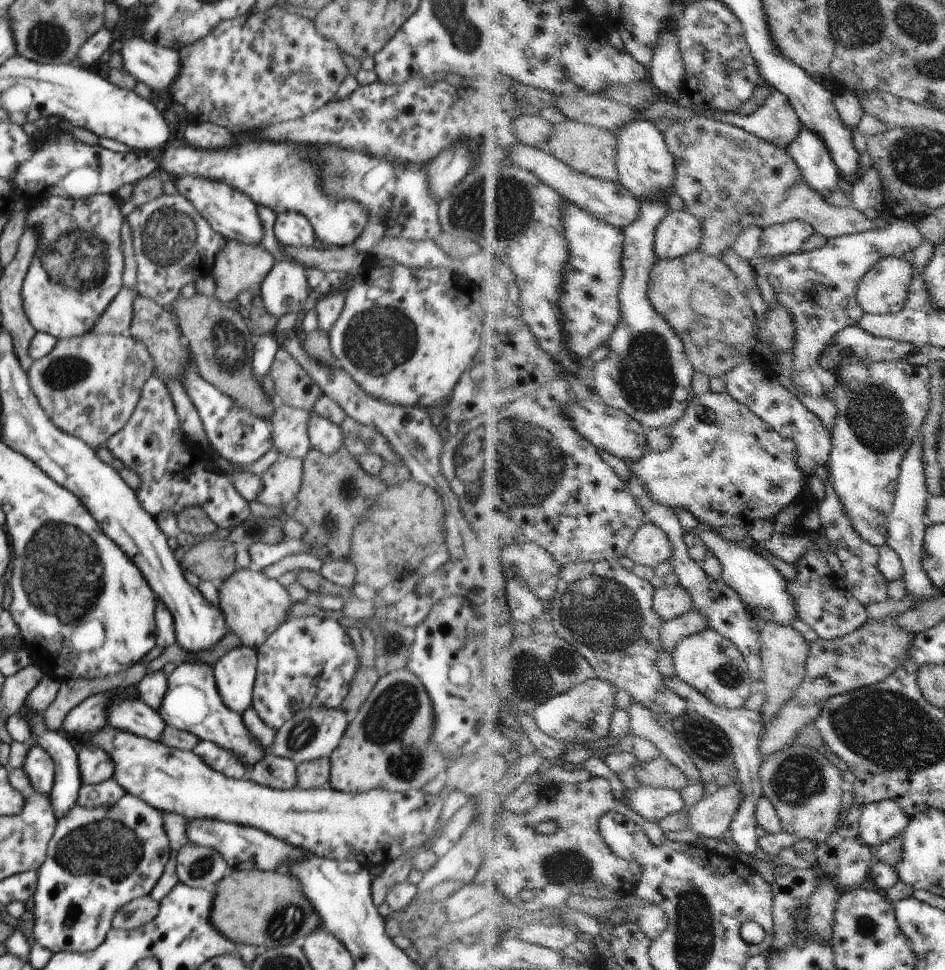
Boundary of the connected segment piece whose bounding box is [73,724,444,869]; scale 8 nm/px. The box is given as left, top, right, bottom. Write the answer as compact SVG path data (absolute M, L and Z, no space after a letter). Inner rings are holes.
M106 724L94 734L84 734L73 740L76 747L98 746L100 750L111 756L115 771L114 780L128 794L143 799L150 806L172 814L179 814L188 820L222 820L239 824L240 826L254 826L260 828L292 846L306 848L306 851L331 858L332 860L355 860L363 867L385 867L394 858L404 854L408 850L420 848L435 830L436 823L442 812L443 798L438 795L425 793L421 790L409 790L406 793L390 791L387 789L372 789L362 793L346 793L334 790L325 785L312 789L280 790L268 788L248 779L228 778L210 766L204 764L192 751L183 751L166 746L162 741L153 741L146 737L140 737L126 730L118 730Z

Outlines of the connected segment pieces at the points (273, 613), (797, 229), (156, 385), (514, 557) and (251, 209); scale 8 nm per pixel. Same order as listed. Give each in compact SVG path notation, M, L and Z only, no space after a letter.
M254 566L248 569L238 567L230 578L218 585L218 589L219 609L225 616L228 628L240 638L242 645L253 649L260 648L268 640L268 636L290 618L288 611L293 603L287 588L276 579L269 579Z
M792 220L786 224L770 226L765 229L760 255L764 258L776 258L800 253L802 246L816 232L815 226L804 220Z
M156 374L152 375L144 384L138 405L132 412L130 420L126 422L126 426L122 430L118 430L116 434L112 434L106 440L105 447L126 468L134 470L141 479L141 485L135 491L136 498L150 516L158 516L160 512L180 514L188 506L200 506L218 528L237 527L238 524L246 522L248 516L250 516L251 511L248 502L238 494L231 479L226 474L216 470L214 464L207 458L206 451L200 450L196 444L187 439L181 428L170 392L163 379Z
M538 542L513 544L503 549L505 576L520 576L544 600L553 600L559 590L563 563Z
M171 176L174 185L180 194L183 194L193 205L194 208L210 223L210 226L224 236L227 241L236 240L242 244L261 244L264 236L262 220L256 210L256 203L240 192L230 188L224 182L208 180L208 178L196 178L196 176Z

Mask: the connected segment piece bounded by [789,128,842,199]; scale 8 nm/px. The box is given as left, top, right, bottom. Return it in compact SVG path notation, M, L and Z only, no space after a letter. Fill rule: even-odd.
M803 128L800 138L792 144L789 153L798 162L806 182L824 198L830 198L832 193L839 190L842 180L840 167L824 139L814 130Z

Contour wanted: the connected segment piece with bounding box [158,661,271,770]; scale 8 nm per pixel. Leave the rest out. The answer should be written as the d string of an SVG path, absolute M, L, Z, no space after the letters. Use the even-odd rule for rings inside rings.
M186 661L176 666L168 676L168 690L166 690L162 699L162 706L158 712L166 725L190 732L200 741L218 744L222 750L236 754L246 764L246 768L250 770L260 760L264 760L264 756L271 753L264 750L264 744L248 732L243 716L230 710L222 702L213 670L214 668L208 663L198 661Z

